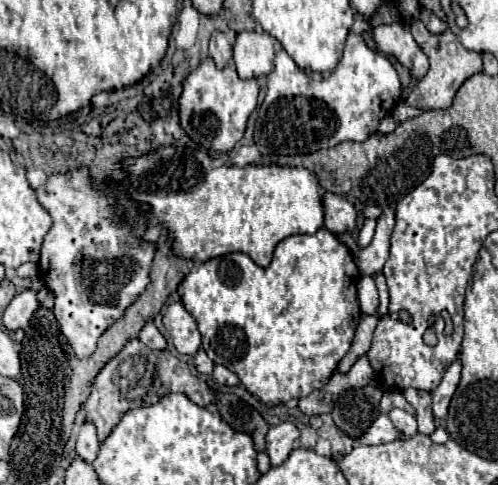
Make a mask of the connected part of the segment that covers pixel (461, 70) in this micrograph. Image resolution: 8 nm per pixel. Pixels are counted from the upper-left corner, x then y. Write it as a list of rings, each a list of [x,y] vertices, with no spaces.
[[[417,20],[415,24],[411,24],[411,32],[415,41],[422,47],[424,52],[429,56],[429,70],[425,74],[423,80],[417,82],[417,86],[409,92],[407,96],[407,104],[409,106],[417,106],[423,110],[433,110],[433,108],[449,108],[459,86],[471,78],[473,74],[481,72],[481,54],[467,50],[459,38],[453,32],[445,32],[442,35],[432,35],[426,33],[424,24]]]

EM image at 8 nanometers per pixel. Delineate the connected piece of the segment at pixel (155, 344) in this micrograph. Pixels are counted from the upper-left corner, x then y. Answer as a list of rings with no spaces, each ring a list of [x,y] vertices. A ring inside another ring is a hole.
[[[153,322],[145,324],[145,328],[143,328],[141,334],[139,334],[139,340],[141,340],[145,346],[149,346],[151,350],[165,350],[165,348],[167,348],[165,338],[161,336],[161,332],[155,328]]]

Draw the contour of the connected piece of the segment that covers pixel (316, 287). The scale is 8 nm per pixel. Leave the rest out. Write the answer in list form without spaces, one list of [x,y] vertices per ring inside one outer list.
[[[319,228],[315,234],[297,234],[297,236],[289,236],[285,240],[281,240],[275,248],[275,256],[269,264],[269,268],[261,268],[257,266],[247,254],[243,252],[235,252],[235,254],[227,254],[227,256],[219,256],[213,258],[205,264],[195,266],[183,280],[181,284],[181,300],[185,304],[185,308],[191,312],[191,316],[197,320],[199,332],[203,336],[203,350],[207,352],[207,356],[215,362],[221,364],[225,368],[229,368],[231,372],[235,372],[241,380],[241,384],[255,396],[261,398],[261,402],[265,402],[267,406],[277,406],[283,402],[289,402],[293,398],[301,398],[307,396],[309,392],[321,388],[323,384],[329,382],[329,378],[335,374],[339,360],[347,354],[353,336],[355,336],[355,328],[359,324],[361,318],[361,310],[359,310],[359,302],[357,302],[357,282],[361,280],[361,272],[357,268],[357,264],[353,262],[353,256],[349,252],[349,248],[337,238],[337,234],[329,232],[327,228]]]

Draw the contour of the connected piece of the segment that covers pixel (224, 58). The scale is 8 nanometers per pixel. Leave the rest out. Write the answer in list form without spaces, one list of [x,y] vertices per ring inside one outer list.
[[[213,32],[211,40],[209,40],[209,56],[213,58],[217,68],[225,68],[227,64],[231,64],[231,56],[233,56],[233,48],[229,44],[229,40],[225,38],[223,32]]]

